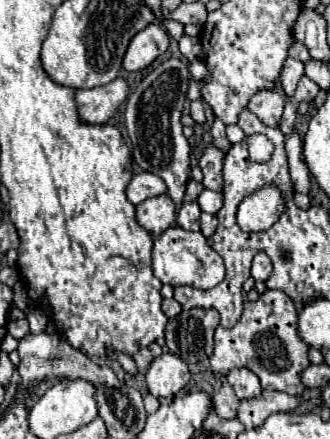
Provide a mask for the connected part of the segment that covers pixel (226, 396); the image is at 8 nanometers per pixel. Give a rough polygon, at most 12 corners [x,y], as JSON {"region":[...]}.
{"region":[[225,378],[213,396],[219,418],[237,418],[239,398]]}

